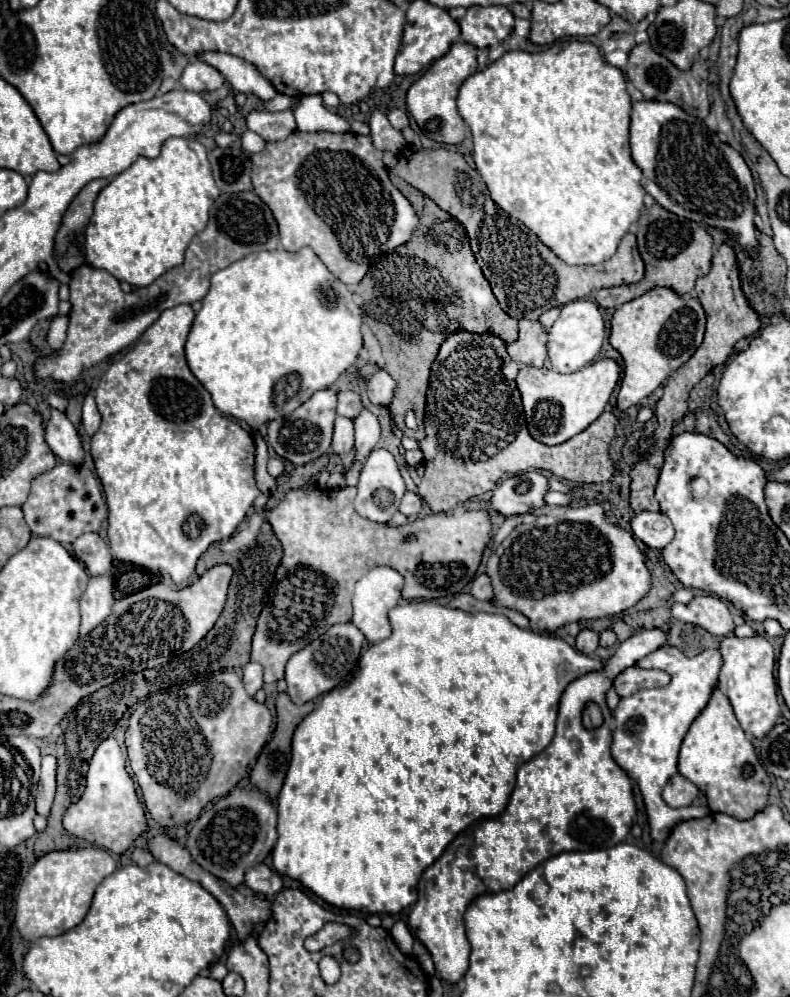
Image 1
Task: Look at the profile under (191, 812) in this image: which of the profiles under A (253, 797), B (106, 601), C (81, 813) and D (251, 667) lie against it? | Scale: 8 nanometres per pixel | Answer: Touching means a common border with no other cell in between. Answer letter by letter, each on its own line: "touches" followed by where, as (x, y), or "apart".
A: touches (212, 802)
B: apart
C: touches (145, 811)
D: touches (244, 686)

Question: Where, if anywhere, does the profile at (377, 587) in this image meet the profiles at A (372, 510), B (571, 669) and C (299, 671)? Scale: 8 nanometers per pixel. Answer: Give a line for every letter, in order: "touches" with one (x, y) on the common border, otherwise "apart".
A: apart
B: touches (390, 625)
C: touches (359, 629)

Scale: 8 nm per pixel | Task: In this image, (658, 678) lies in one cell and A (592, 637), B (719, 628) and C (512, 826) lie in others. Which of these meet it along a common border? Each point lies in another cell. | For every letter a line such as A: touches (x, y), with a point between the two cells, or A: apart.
A: apart
B: apart
C: touches (620, 672)

